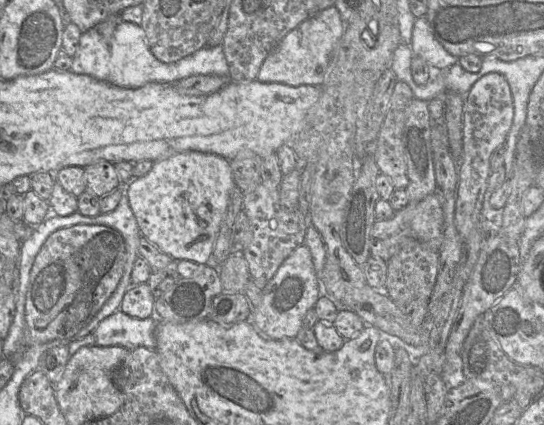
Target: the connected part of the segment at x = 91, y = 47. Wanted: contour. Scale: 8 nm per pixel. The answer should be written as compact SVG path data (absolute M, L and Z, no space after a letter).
M128 21L117 25L110 41L105 41L96 28L82 33L70 70L124 88L140 88L151 82L176 83L195 75L229 76L229 66L222 45L205 46L179 61L163 63L150 51L142 26Z

